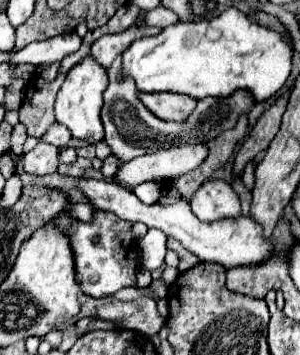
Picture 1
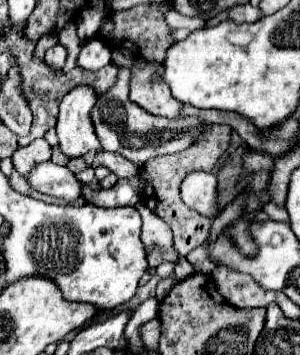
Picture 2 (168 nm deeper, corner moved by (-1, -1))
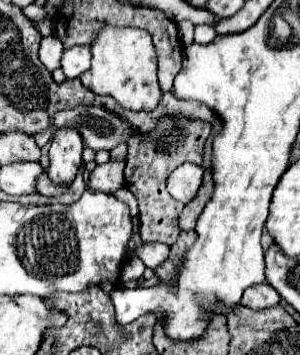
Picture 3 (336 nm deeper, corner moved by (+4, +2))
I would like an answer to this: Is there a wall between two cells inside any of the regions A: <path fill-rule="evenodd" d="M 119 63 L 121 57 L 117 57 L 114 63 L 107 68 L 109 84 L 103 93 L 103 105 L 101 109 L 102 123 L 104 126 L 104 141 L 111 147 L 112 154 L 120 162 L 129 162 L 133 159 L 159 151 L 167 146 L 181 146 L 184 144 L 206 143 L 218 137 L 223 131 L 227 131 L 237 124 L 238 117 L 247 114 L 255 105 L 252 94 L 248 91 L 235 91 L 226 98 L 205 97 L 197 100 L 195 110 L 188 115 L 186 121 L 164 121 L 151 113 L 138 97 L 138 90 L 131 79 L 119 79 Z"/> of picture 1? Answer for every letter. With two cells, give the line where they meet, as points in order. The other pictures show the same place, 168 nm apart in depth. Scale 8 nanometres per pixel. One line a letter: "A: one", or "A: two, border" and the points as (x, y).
A: one

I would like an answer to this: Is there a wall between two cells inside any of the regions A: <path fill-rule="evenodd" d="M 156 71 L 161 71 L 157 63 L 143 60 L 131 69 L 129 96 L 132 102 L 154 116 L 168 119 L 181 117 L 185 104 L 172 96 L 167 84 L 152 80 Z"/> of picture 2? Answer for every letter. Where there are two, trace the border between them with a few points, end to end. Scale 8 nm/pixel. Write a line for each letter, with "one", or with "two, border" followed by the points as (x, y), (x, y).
A: one

